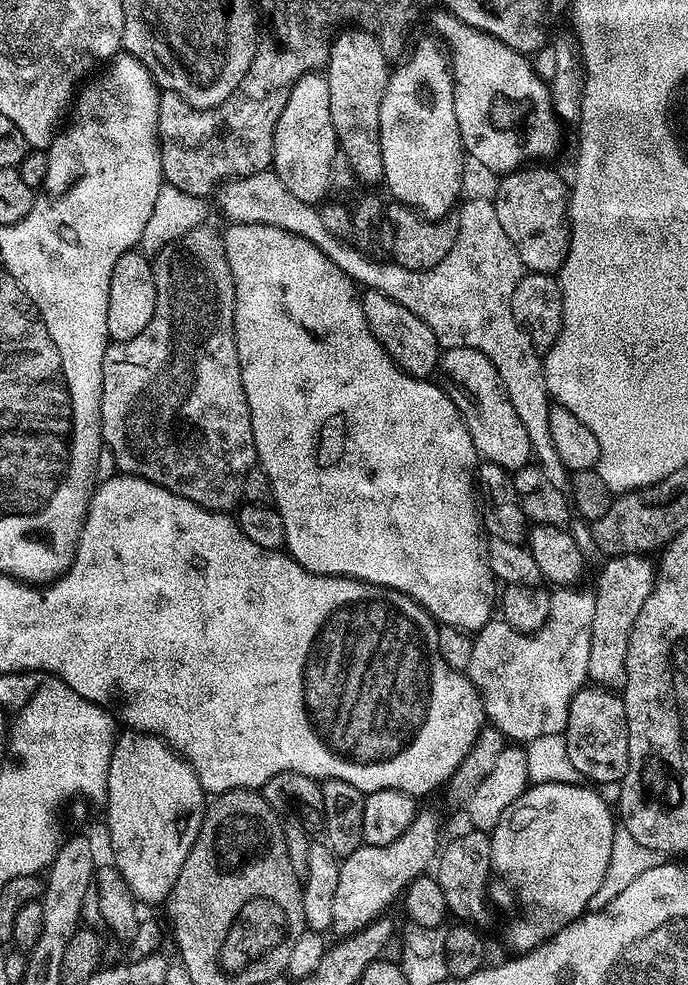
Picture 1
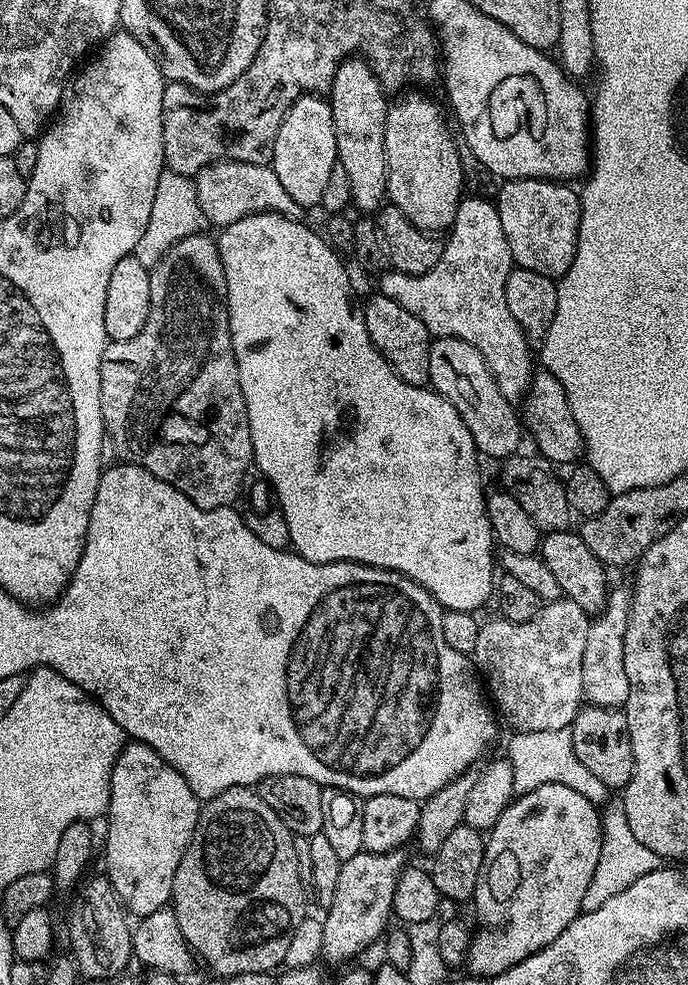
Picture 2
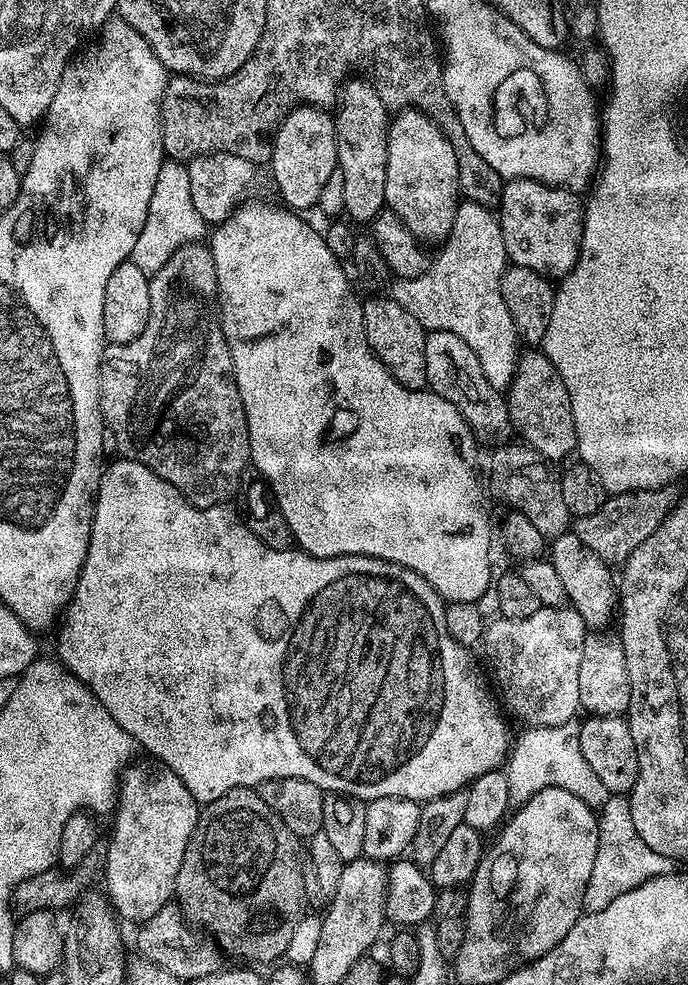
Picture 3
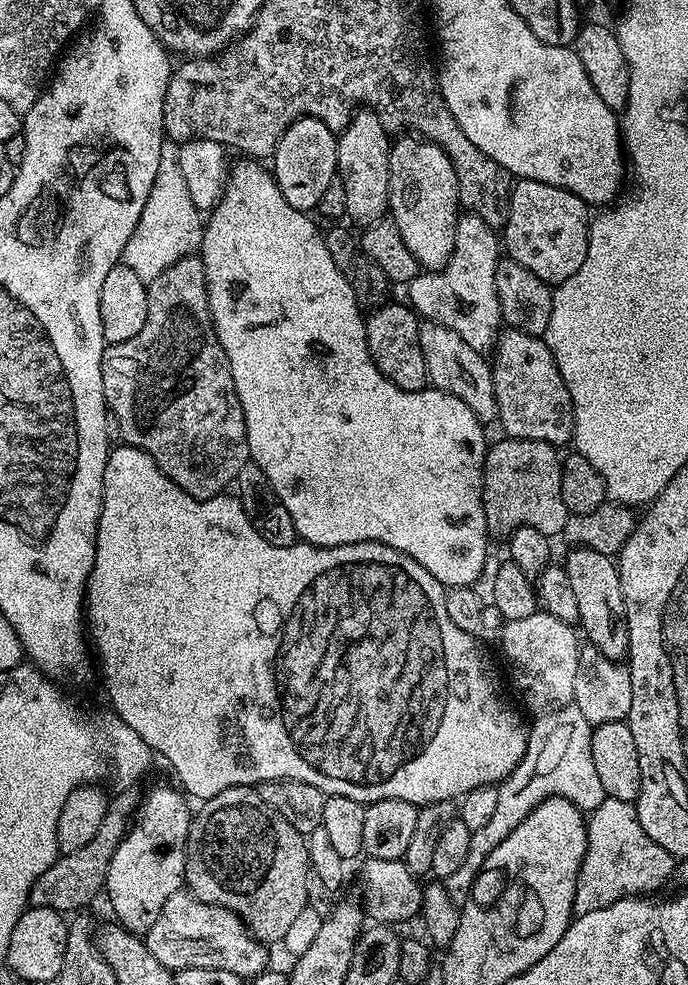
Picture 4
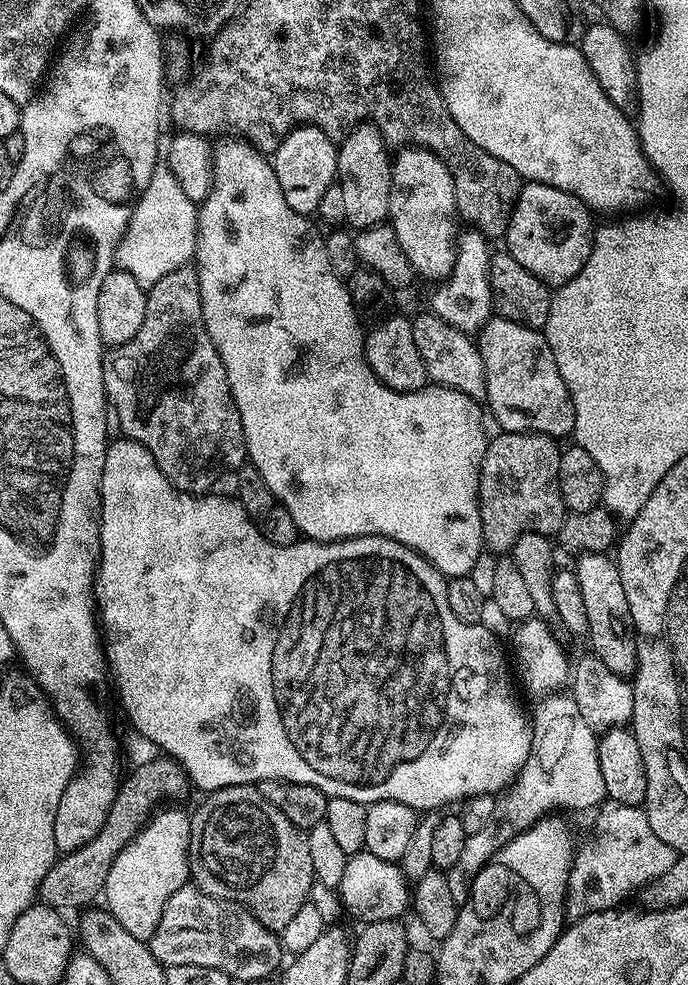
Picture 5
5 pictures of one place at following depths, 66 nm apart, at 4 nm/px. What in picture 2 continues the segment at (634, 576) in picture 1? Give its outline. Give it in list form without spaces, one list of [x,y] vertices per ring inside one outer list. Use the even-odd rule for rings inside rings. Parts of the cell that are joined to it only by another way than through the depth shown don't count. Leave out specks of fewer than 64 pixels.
[[[613,587],[604,609],[589,623],[586,650],[582,650],[582,690],[584,700],[597,708],[623,709],[630,698],[630,678],[626,678],[624,639],[632,609],[632,593],[627,587]]]

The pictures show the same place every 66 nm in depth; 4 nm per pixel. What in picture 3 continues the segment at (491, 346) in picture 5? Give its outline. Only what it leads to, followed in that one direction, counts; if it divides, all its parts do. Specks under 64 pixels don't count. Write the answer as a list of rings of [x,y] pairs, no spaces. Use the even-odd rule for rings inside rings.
[[[528,350],[516,361],[516,372],[512,375],[512,382],[506,389],[508,402],[508,417],[512,423],[515,435],[534,450],[538,450],[549,462],[556,460],[567,461],[568,455],[576,452],[576,431],[574,430],[574,414],[570,406],[570,394],[566,390],[566,382],[562,382],[562,374],[558,374],[550,358],[544,356],[543,351]]]

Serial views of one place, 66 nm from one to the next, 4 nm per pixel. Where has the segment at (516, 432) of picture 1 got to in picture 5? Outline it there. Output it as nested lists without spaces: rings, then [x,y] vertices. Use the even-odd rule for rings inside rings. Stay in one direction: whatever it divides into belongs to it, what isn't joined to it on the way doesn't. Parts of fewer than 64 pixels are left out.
[[[425,310],[421,316],[411,317],[412,329],[414,330],[414,342],[418,346],[418,354],[422,354],[422,362],[428,371],[429,381],[433,385],[441,388],[453,388],[459,392],[464,392],[467,396],[480,398],[484,396],[484,367],[480,358],[480,349],[474,343],[473,337],[467,332],[458,330],[454,326],[447,324],[444,319],[437,316],[431,310]]]

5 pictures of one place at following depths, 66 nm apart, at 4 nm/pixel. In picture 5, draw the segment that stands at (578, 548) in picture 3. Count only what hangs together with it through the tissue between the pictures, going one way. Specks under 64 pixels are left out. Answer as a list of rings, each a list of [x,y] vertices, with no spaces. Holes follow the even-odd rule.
[[[585,552],[574,565],[574,571],[578,578],[578,586],[582,586],[582,603],[586,606],[586,622],[588,623],[587,643],[592,643],[591,655],[599,658],[602,666],[610,670],[616,676],[628,678],[636,671],[636,637],[630,627],[628,619],[628,603],[626,602],[626,590],[622,590],[622,574],[618,574],[618,566],[611,555],[603,552]]]

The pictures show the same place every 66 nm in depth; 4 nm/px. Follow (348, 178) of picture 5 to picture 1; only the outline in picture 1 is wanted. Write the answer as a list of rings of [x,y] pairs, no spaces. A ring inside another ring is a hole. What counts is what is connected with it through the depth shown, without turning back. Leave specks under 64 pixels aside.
[[[344,30],[340,34],[337,40],[335,37],[331,41],[326,65],[330,86],[330,122],[334,122],[338,151],[346,154],[357,181],[361,185],[376,183],[379,185],[384,179],[380,107],[388,85],[390,60],[372,33],[363,30]]]

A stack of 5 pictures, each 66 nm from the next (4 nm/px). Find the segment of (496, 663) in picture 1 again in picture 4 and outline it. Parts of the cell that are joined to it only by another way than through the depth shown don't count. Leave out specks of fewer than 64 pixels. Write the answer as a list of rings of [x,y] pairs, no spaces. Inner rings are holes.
[[[538,610],[530,618],[507,621],[499,629],[500,648],[512,667],[512,684],[530,707],[551,710],[572,700],[582,647],[581,637],[578,632],[576,637],[575,631],[573,625],[554,618],[547,610]]]

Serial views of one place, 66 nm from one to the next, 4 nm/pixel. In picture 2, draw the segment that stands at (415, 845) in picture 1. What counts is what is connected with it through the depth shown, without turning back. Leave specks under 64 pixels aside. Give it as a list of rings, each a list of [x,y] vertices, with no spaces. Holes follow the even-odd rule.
[[[403,851],[366,852],[354,854],[354,858],[343,861],[338,874],[338,887],[334,889],[334,898],[326,905],[326,914],[322,919],[321,957],[332,964],[347,965],[363,948],[379,941],[389,927],[393,915],[392,903],[394,890],[400,873],[406,867]]]

